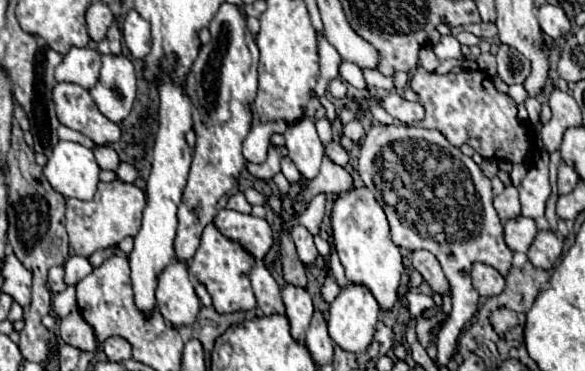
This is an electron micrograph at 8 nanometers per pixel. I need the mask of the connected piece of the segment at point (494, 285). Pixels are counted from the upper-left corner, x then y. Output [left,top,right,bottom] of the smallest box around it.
[472,263,504,297]

